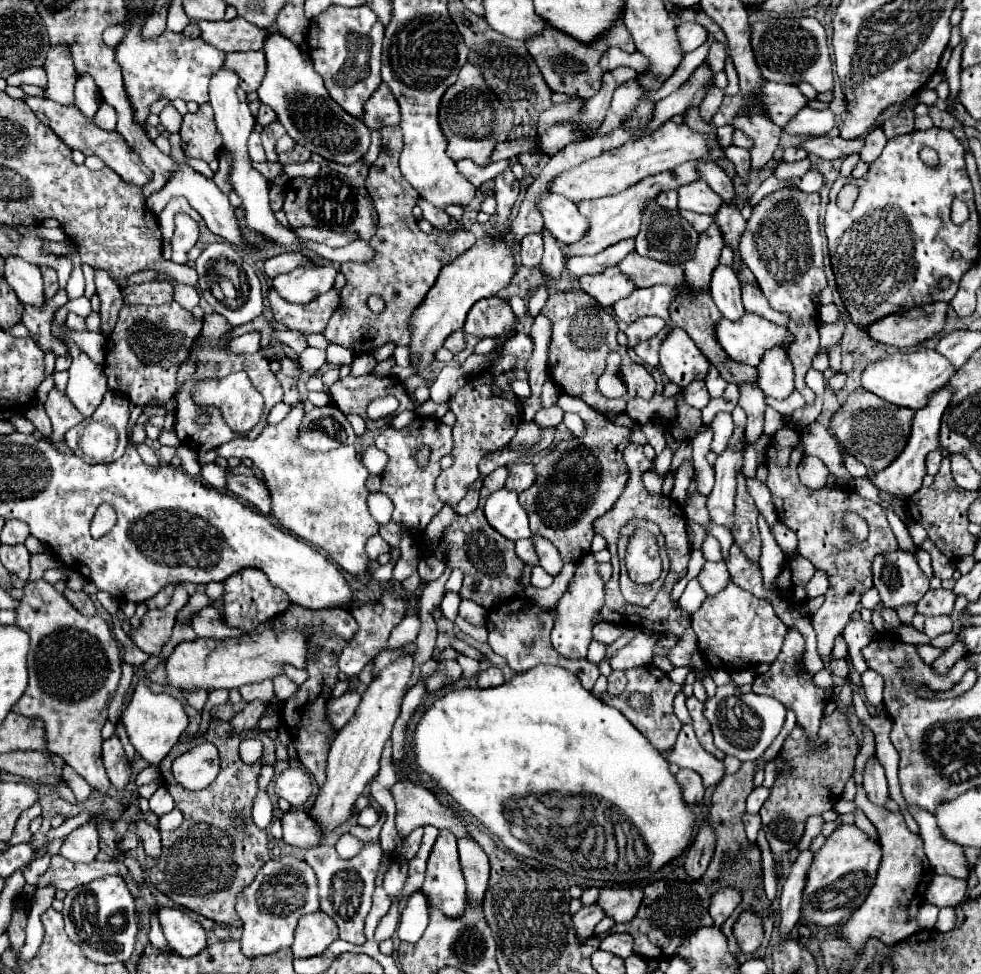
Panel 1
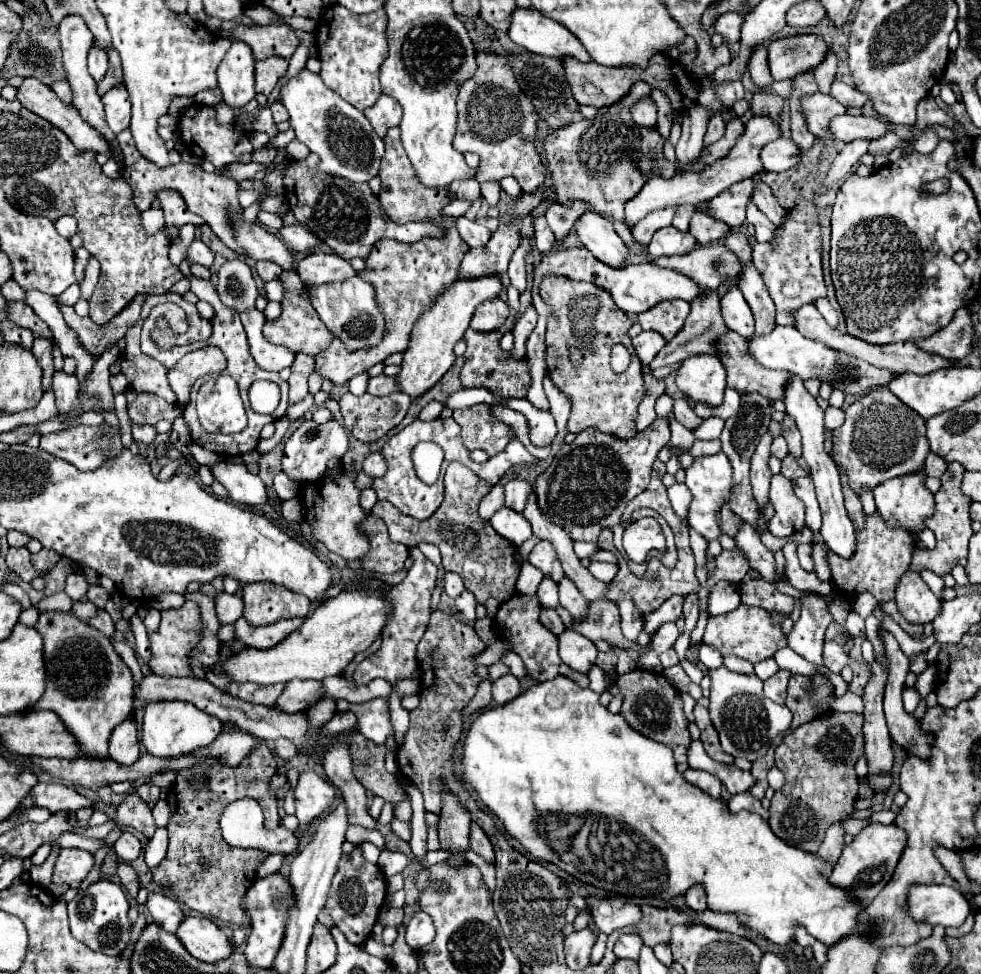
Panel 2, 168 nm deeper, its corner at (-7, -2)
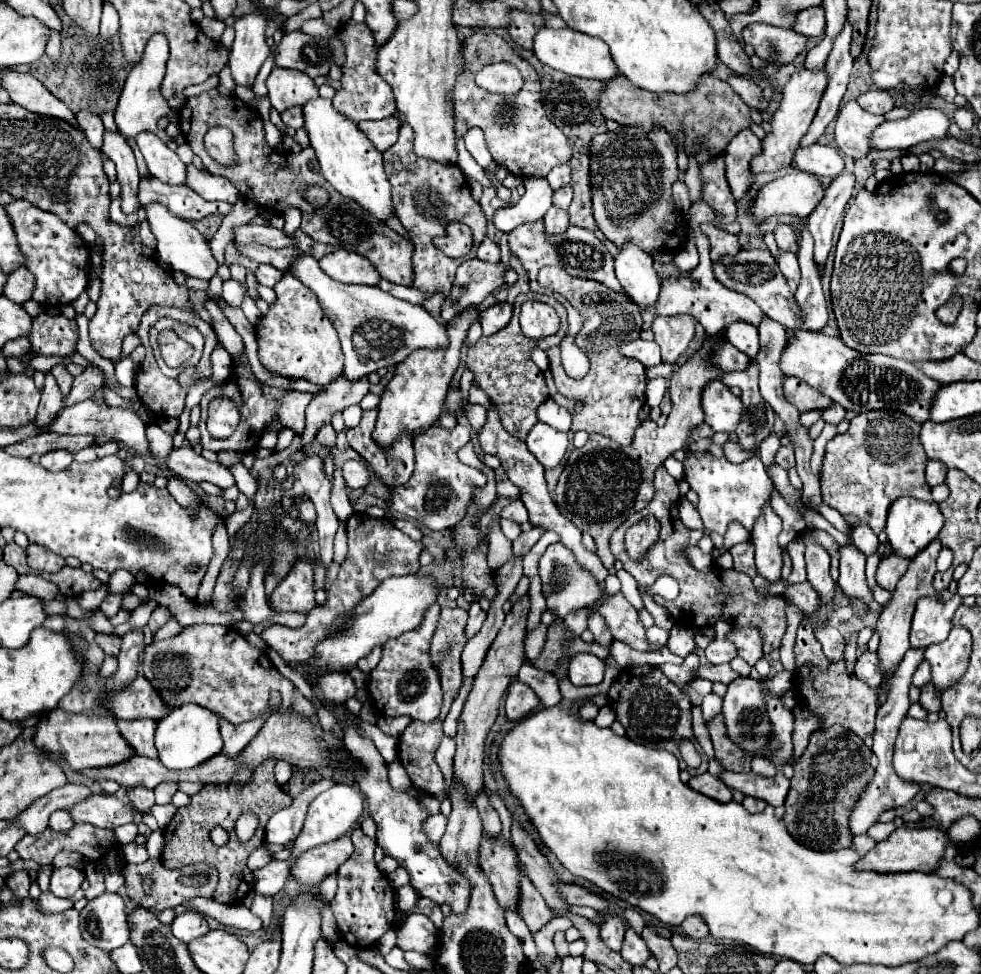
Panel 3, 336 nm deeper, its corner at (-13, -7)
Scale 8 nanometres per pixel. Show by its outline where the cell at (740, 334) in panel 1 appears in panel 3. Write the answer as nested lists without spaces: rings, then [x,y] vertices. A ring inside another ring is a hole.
[[[797,331],[783,349],[779,369],[785,375],[799,377],[807,385],[855,413],[899,409],[905,415],[911,415],[915,421],[927,421],[927,403],[931,403],[931,395],[935,395],[935,391],[941,387],[941,383],[935,383],[935,379],[921,373],[909,361],[887,355],[863,355],[849,349],[843,339],[827,337],[821,331]]]

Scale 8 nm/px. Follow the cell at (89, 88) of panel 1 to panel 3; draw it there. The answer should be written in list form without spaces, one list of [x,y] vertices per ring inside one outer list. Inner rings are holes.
[[[105,1],[105,3],[103,3],[103,17],[101,17],[101,33],[99,33],[101,41],[109,43],[109,41],[115,37],[117,29],[119,29],[119,15],[117,15],[117,11],[111,7],[111,3]]]

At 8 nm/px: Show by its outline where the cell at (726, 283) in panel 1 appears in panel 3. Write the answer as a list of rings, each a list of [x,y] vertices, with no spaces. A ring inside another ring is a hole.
[[[735,321],[725,329],[725,333],[727,333],[727,339],[731,341],[731,345],[735,345],[747,357],[755,359],[755,355],[759,351],[759,331],[755,325],[751,325],[747,321]]]

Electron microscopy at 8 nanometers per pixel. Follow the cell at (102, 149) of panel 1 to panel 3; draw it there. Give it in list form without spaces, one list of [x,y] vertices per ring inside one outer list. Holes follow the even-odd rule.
[[[7,69],[5,77],[3,77],[3,85],[5,85],[7,93],[11,95],[13,103],[17,103],[17,105],[21,105],[27,111],[37,113],[37,115],[63,119],[69,125],[73,125],[75,129],[79,129],[73,111],[63,101],[59,101],[53,93],[49,93],[43,87],[43,83],[37,81],[33,75]]]

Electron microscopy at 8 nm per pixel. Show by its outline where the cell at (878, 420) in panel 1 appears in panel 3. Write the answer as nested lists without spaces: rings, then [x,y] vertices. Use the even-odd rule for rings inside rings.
[[[877,409],[857,413],[849,429],[827,443],[821,473],[823,501],[837,509],[851,527],[865,521],[875,533],[885,527],[887,509],[897,497],[909,495],[933,501],[931,487],[925,481],[927,455],[919,441],[921,427],[923,423],[913,421],[901,411]]]

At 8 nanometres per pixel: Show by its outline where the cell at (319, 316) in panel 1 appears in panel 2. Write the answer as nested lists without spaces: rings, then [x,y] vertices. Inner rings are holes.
[[[271,280],[271,282],[265,282],[263,290],[265,290],[265,298],[267,298],[267,300],[281,302],[281,298],[283,298],[283,284],[281,284],[281,280]]]

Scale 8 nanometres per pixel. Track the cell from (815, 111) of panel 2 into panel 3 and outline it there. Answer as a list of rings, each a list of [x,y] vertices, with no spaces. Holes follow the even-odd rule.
[[[855,101],[843,105],[835,117],[835,143],[849,157],[863,157],[873,147],[869,145],[869,133],[883,123],[881,115],[871,115],[863,111]]]

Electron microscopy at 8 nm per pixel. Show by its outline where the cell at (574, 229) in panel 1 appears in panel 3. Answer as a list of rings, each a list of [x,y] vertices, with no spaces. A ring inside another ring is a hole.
[[[623,243],[615,255],[615,275],[619,279],[619,283],[623,285],[623,289],[627,291],[629,297],[633,297],[635,303],[639,303],[641,307],[649,307],[651,303],[655,303],[657,295],[659,295],[659,277],[653,269],[653,259],[651,255],[647,255],[645,251],[641,251],[637,245],[633,243]]]

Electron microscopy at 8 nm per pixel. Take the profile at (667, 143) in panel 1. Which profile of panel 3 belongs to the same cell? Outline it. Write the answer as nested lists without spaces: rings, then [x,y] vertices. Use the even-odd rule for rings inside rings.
[[[751,129],[739,131],[725,149],[725,175],[729,185],[733,187],[733,197],[741,199],[749,189],[753,175],[749,171],[751,155],[757,155],[761,147],[759,137]]]

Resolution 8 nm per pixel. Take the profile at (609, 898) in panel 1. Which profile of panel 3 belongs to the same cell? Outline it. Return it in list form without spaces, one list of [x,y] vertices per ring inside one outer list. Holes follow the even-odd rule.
[[[607,915],[601,921],[601,939],[605,941],[605,945],[613,951],[621,949],[623,943],[623,935],[625,935],[625,923],[621,921],[621,917],[617,915]]]

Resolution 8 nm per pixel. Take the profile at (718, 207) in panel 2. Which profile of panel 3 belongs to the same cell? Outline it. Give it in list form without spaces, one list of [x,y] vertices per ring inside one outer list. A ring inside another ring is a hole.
[[[791,171],[759,189],[749,207],[749,215],[755,223],[761,223],[771,215],[807,217],[819,199],[823,199],[821,181],[811,173]]]

